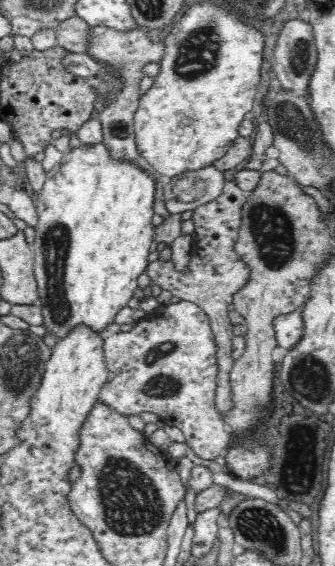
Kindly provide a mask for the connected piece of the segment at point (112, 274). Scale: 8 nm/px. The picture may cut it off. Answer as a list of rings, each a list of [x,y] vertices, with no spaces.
[[[104,141],[98,142],[98,144],[82,144],[79,147],[71,147],[70,151],[63,154],[60,164],[47,172],[44,186],[35,199],[39,217],[37,225],[34,227],[35,236],[31,247],[35,252],[34,274],[39,291],[38,303],[43,312],[42,325],[47,329],[47,332],[52,332],[56,338],[60,339],[62,336],[66,336],[66,332],[70,332],[70,328],[74,328],[78,324],[87,324],[92,330],[106,334],[104,326],[114,322],[113,318],[118,314],[118,310],[124,308],[126,302],[132,298],[132,292],[137,287],[136,278],[147,270],[148,254],[150,254],[148,250],[150,250],[150,244],[153,241],[155,226],[152,223],[152,216],[155,214],[153,204],[157,184],[151,174],[151,169],[142,168],[141,164],[136,164],[130,159],[114,159],[110,148]]]

